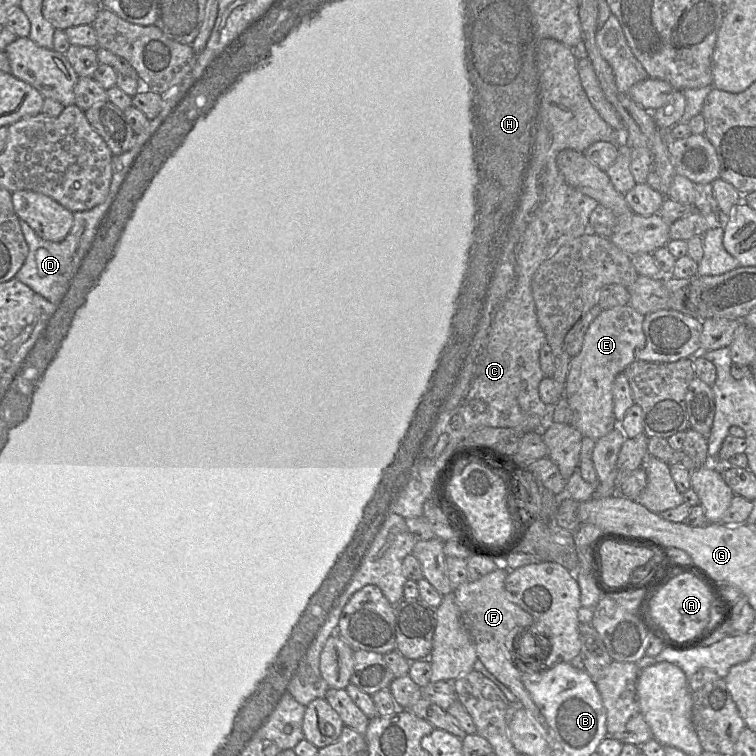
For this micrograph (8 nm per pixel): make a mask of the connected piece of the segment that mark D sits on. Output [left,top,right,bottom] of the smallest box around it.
[15,128,151,305]

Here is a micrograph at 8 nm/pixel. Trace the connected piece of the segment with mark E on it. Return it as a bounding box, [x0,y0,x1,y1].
[564,304,646,441]

